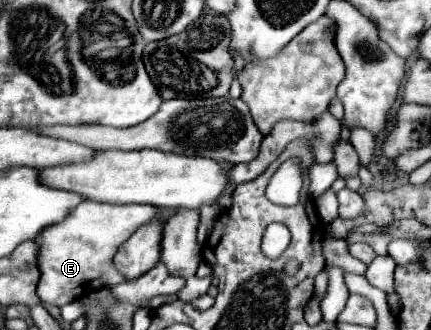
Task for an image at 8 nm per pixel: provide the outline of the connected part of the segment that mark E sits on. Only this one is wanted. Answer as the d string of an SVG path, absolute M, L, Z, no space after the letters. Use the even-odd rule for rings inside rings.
M97 201L81 203L61 225L53 225L45 229L45 233L37 235L39 245L39 269L41 279L37 285L37 295L41 303L47 305L65 305L73 299L81 297L85 285L91 281L99 281L101 285L113 287L125 281L113 267L113 255L117 253L119 245L127 241L137 227L147 225L151 221L167 221L175 215L173 209L153 207L153 205L109 205Z

